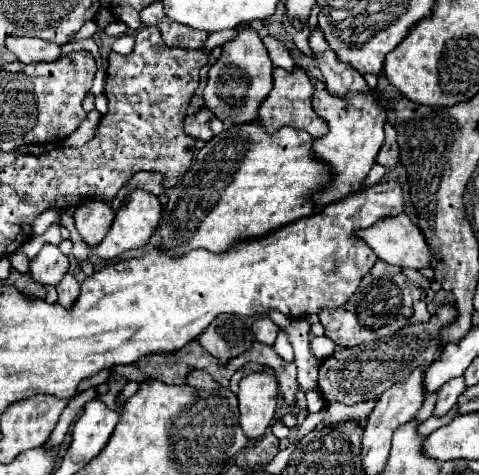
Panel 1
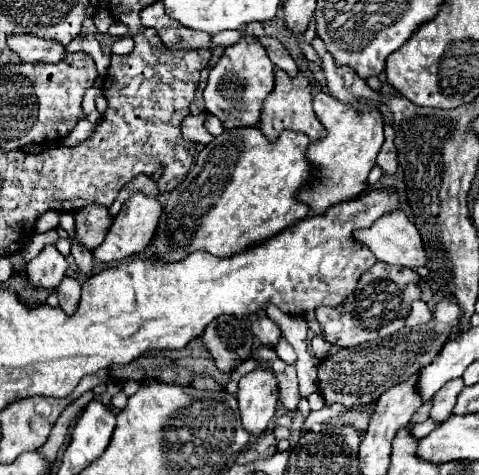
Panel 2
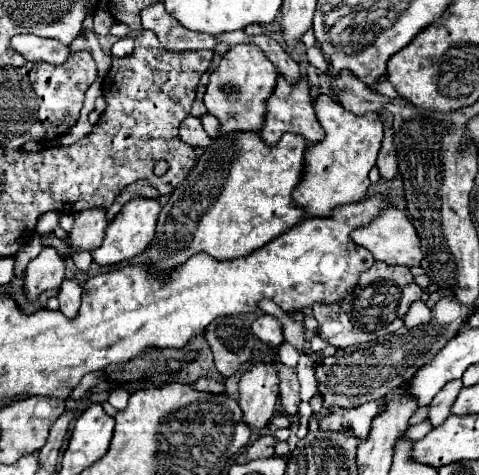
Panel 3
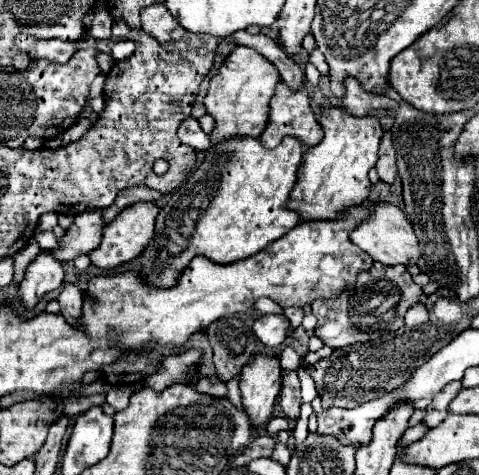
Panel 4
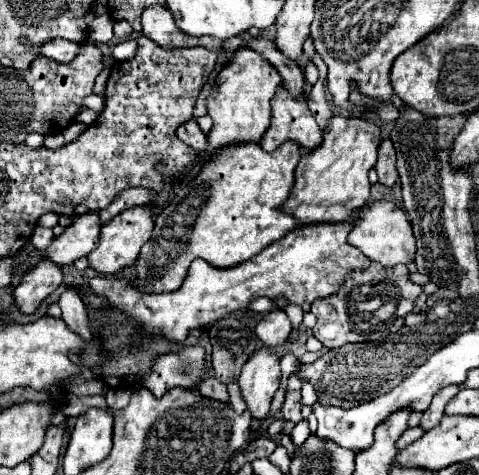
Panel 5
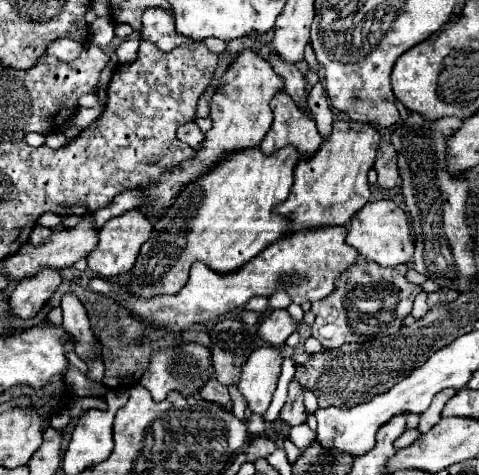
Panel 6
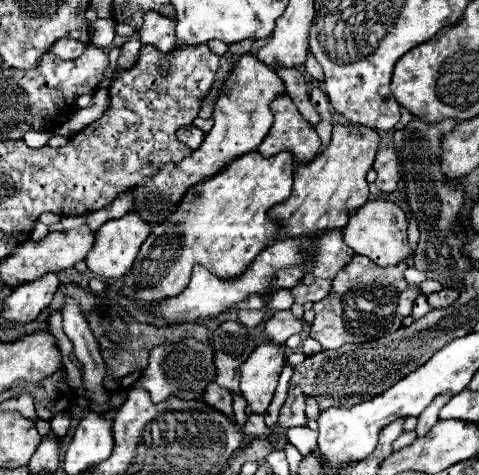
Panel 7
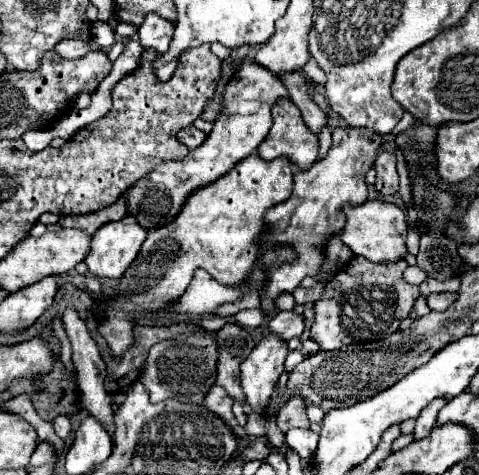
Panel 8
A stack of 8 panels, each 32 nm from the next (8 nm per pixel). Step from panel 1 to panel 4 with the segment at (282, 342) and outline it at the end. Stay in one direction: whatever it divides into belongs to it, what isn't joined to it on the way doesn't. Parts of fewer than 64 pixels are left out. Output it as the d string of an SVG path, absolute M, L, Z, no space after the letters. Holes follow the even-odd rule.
M288 346L282 350L280 354L280 364L282 364L282 370L284 372L290 372L290 370L296 370L300 366L300 356Z

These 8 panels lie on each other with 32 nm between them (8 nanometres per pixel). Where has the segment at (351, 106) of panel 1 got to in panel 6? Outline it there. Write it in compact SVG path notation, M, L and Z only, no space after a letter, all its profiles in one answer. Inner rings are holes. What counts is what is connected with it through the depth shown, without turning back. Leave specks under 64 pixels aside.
M336 120L330 138L322 148L310 156L302 158L294 170L294 186L284 204L276 208L280 216L292 220L292 228L286 234L324 228L324 226L344 226L350 218L368 202L368 170L374 166L376 152L380 144L380 134L374 126L360 122Z

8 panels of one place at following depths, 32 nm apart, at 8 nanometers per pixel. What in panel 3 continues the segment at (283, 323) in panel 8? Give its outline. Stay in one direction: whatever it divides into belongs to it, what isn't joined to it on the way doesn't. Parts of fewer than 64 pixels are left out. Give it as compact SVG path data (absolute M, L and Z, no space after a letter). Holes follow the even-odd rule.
M262 314L254 320L252 332L272 350L276 350L284 342L280 320L274 320L274 316L268 316L268 314Z

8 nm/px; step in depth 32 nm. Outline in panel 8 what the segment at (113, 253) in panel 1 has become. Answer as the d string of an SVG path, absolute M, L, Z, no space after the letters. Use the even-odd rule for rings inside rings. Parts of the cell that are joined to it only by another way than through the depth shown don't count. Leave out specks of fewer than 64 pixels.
M134 216L104 224L92 236L90 254L84 260L88 272L96 278L120 278L140 252L144 240L146 230Z

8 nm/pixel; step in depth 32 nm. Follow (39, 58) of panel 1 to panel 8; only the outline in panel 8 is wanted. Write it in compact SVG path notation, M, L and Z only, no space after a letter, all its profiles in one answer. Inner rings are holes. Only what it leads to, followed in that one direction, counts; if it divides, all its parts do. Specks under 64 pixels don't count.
M62 40L62 42L56 46L56 52L58 52L62 58L68 58L68 60L86 56L90 50L102 50L102 48L100 48L96 42L84 42L84 40Z

